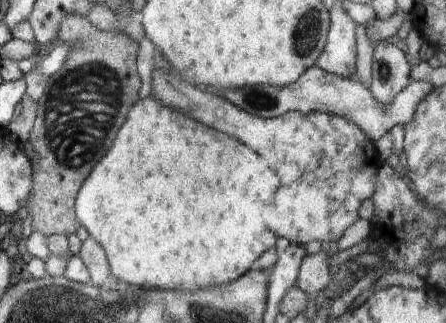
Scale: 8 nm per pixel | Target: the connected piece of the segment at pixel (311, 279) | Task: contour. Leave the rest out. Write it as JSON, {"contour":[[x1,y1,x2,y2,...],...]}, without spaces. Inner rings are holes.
{"contour":[[321,251,314,255,306,254,299,267,297,287,307,295,325,291,331,279,328,260,329,256]]}

